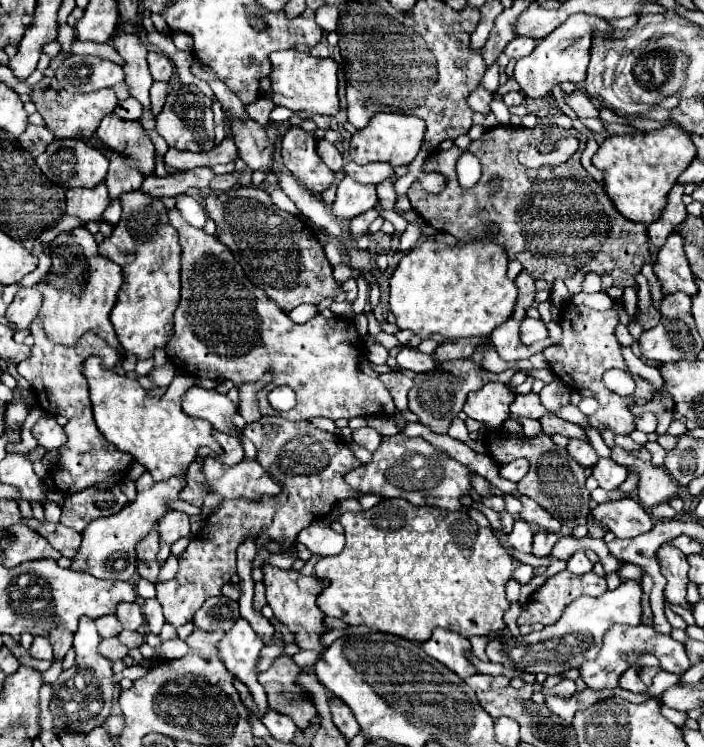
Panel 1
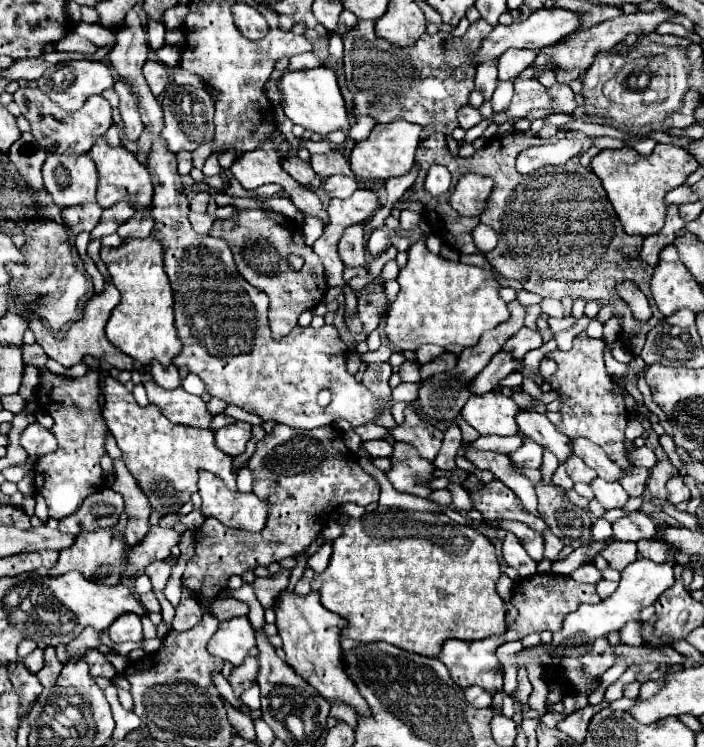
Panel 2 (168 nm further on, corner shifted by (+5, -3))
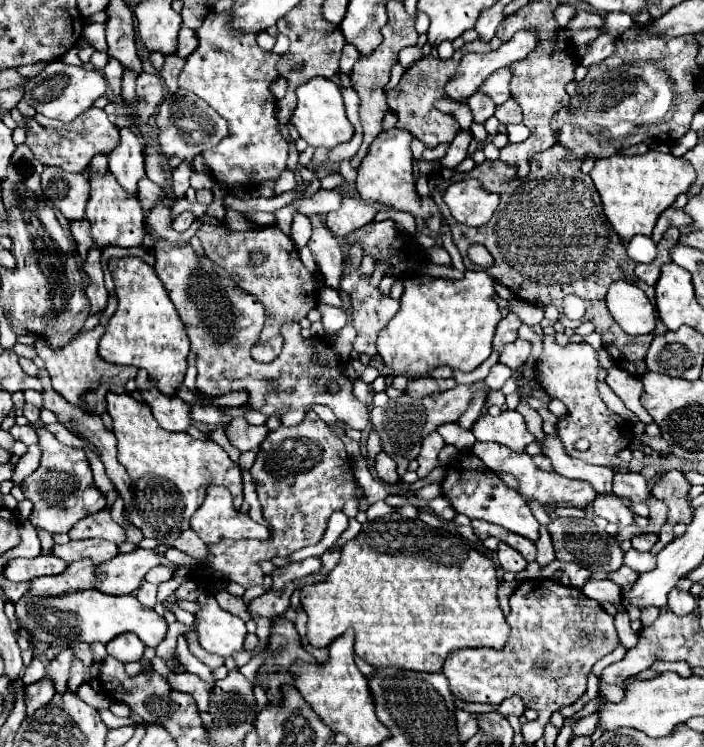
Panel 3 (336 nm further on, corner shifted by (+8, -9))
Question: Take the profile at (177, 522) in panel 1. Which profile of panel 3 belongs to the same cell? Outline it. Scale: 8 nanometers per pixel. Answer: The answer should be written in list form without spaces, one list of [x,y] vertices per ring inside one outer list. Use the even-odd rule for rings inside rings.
[[[149,549],[121,553],[115,559],[97,567],[95,589],[107,595],[129,595],[139,589],[149,569],[159,565],[159,557]]]

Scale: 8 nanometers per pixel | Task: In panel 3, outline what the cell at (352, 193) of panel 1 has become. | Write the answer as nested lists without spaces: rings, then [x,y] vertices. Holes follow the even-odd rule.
[[[345,197],[341,207],[327,215],[325,223],[333,235],[349,235],[351,231],[371,223],[377,209],[377,205],[363,203],[359,197]]]

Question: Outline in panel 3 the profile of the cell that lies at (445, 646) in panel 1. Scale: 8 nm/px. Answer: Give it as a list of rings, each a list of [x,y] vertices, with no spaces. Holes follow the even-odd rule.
[[[551,579],[523,581],[511,595],[511,613],[507,617],[507,623],[511,627],[511,635],[505,649],[501,651],[495,651],[495,649],[453,651],[445,659],[443,675],[449,679],[449,687],[453,695],[465,701],[499,705],[503,699],[511,695],[521,695],[525,707],[535,709],[539,713],[541,725],[549,723],[549,717],[553,711],[559,711],[565,705],[573,705],[585,693],[587,673],[591,671],[591,667],[619,645],[619,637],[613,627],[613,617],[605,613],[605,609],[597,601],[585,597],[581,589],[565,587]]]

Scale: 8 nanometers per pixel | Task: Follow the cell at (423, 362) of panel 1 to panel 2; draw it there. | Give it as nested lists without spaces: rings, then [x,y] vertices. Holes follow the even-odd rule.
[[[406,359],[402,363],[402,367],[400,367],[398,373],[400,373],[402,381],[406,381],[406,383],[418,383],[420,381],[420,363]]]

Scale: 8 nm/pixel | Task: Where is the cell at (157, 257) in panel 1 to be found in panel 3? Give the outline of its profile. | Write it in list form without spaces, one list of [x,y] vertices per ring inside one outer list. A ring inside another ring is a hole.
[[[111,259],[109,271],[113,273],[119,307],[99,341],[99,355],[107,363],[147,369],[151,383],[163,395],[173,397],[183,383],[189,355],[189,337],[175,305],[171,303],[161,279],[155,275],[155,269],[141,259]]]

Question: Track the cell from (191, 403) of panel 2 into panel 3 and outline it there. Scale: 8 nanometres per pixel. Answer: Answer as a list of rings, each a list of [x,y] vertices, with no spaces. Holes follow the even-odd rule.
[[[139,369],[135,377],[137,389],[143,395],[143,401],[151,405],[155,419],[167,429],[167,431],[185,431],[193,421],[189,415],[189,403],[185,403],[179,397],[167,397],[157,391],[157,387],[147,383],[147,371]]]

